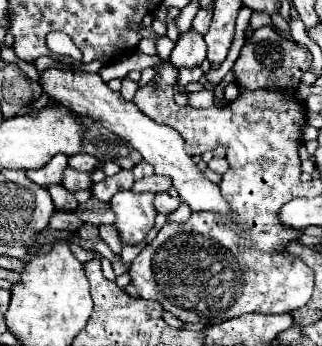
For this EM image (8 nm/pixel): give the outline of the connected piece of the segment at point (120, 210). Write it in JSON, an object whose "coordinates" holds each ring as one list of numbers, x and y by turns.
{"coordinates":[[119,191,111,199,113,211,117,215,117,231,129,243,139,243,147,237,155,221,153,209,153,193,133,193,133,191]]}

